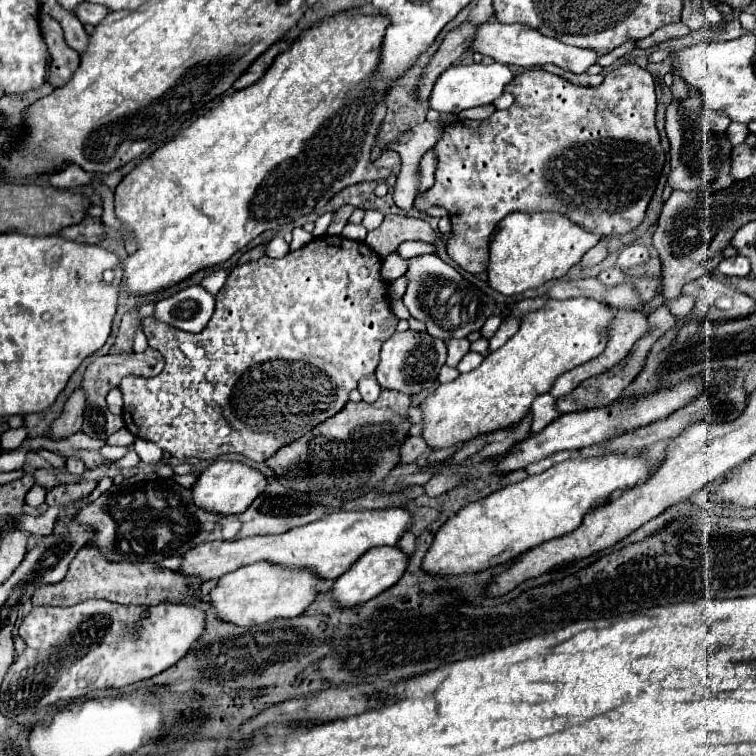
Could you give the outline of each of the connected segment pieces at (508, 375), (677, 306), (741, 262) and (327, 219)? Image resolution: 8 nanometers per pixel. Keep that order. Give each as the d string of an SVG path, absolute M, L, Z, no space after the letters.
M591 298L547 300L537 312L527 312L521 320L519 332L507 340L499 350L491 352L479 368L461 374L455 382L439 384L421 404L421 436L429 448L441 450L461 446L481 434L497 430L511 430L523 422L537 396L547 394L555 380L577 368L607 346L607 324L613 308Z
M679 294L677 298L669 300L667 306L669 306L669 310L671 310L671 314L673 314L675 318L685 318L685 316L689 316L689 314L693 312L695 298L689 296L689 294Z
M733 256L733 258L721 260L717 270L725 276L749 276L751 274L751 264L749 264L749 258Z
M327 212L327 214L319 216L319 218L315 220L315 230L313 230L313 236L323 236L323 234L327 232L327 228L329 228L331 220L333 220L333 212Z

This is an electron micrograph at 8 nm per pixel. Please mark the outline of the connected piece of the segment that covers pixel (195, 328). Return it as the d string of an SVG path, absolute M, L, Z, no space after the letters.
M187 286L173 296L159 300L155 318L185 332L201 332L211 320L215 296L203 286Z

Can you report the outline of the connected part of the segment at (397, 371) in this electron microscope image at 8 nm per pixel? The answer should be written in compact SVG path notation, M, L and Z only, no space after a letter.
M413 330L395 332L381 346L381 362L377 366L375 378L385 390L395 390L415 396L427 390L437 380L437 374L445 364L445 358L447 358L447 346L443 340L433 338L425 332L413 332Z

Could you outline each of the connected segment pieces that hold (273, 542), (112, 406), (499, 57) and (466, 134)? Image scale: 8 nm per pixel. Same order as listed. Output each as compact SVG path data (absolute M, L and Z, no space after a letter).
M385 508L385 510L357 510L357 512L347 512L347 510L337 510L333 514L329 514L327 518L319 520L319 522L311 522L307 526L297 526L291 528L283 534L265 534L265 536L249 536L249 538L241 538L241 540L215 540L215 542L203 542L191 550L187 550L181 558L181 566L179 566L179 574L185 576L195 576L201 580L217 580L227 572L233 572L241 566L247 564L255 564L255 562L269 562L269 564L279 564L285 568L307 568L313 574L317 574L323 580L337 580L359 556L363 556L363 552L367 552L373 546L395 546L397 540L401 538L401 534L409 528L409 524L413 522L413 516L407 508Z
M117 388L107 394L107 408L109 408L113 414L121 414L121 412L123 412L123 396L119 394Z
M497 20L477 26L469 50L479 52L483 56L491 56L495 62L501 62L501 64L517 64L517 66L555 64L555 66L561 66L561 68L565 68L569 72L575 72L575 74L585 72L599 58L599 54L595 54L593 50L583 50L583 48L577 48L577 46L563 44L557 38L543 36L539 30L535 30L531 26L525 26L525 24L501 24Z
M623 64L623 66L615 68L613 72L609 72L605 76L605 80L595 88L571 84L571 82L567 82L559 76L553 76L549 72L543 72L543 70L527 70L519 76L515 76L513 82L505 86L505 92L511 92L515 96L515 102L511 108L495 110L491 114L491 118L487 118L487 120L459 120L459 122L455 122L455 126L449 126L445 130L443 138L433 146L433 150L439 158L439 164L435 170L435 184L427 192L419 194L415 200L417 210L427 210L431 206L443 206L449 212L453 230L447 240L447 254L453 262L457 262L463 270L473 272L473 274L485 272L487 264L489 264L489 236L495 230L495 226L499 224L499 220L503 220L505 214L511 214L511 212L557 212L557 214L571 218L571 222L575 222L583 230L589 230L597 236L625 234L643 222L645 208L655 192L655 186L657 186L657 180L659 180L659 174L661 174L663 162L665 162L665 152L659 144L659 132L655 128L655 106L657 106L655 104L655 84L653 84L653 76L647 70L639 68L637 64Z

